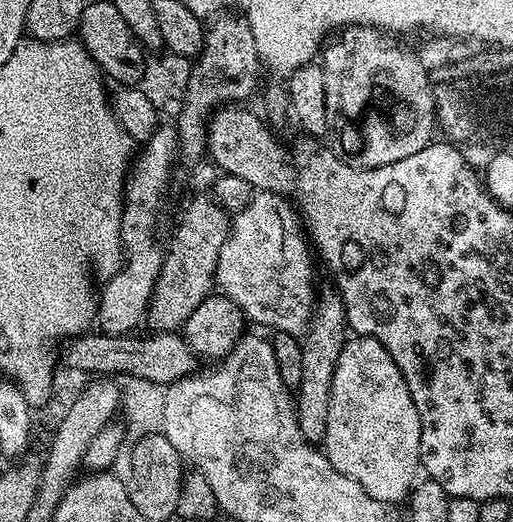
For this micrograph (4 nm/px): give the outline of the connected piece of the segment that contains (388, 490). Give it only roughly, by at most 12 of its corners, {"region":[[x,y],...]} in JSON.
{"region":[[372,336],[337,358],[321,448],[388,506],[421,465],[413,394]]}

